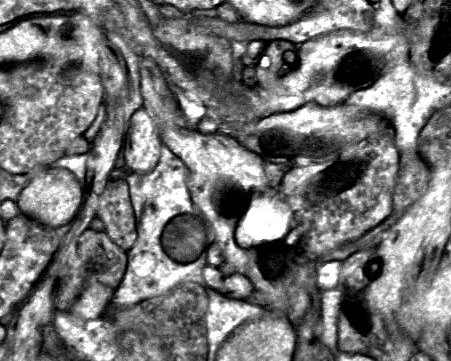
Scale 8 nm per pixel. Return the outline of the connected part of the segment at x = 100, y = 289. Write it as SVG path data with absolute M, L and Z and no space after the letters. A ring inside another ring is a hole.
M99 282L87 285L71 308L74 316L84 320L100 318L110 304L115 289Z

